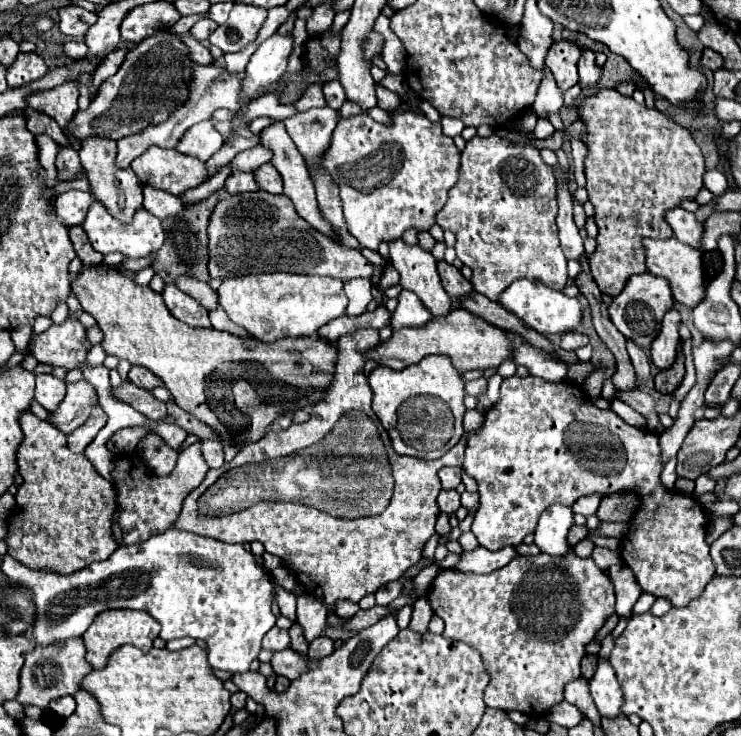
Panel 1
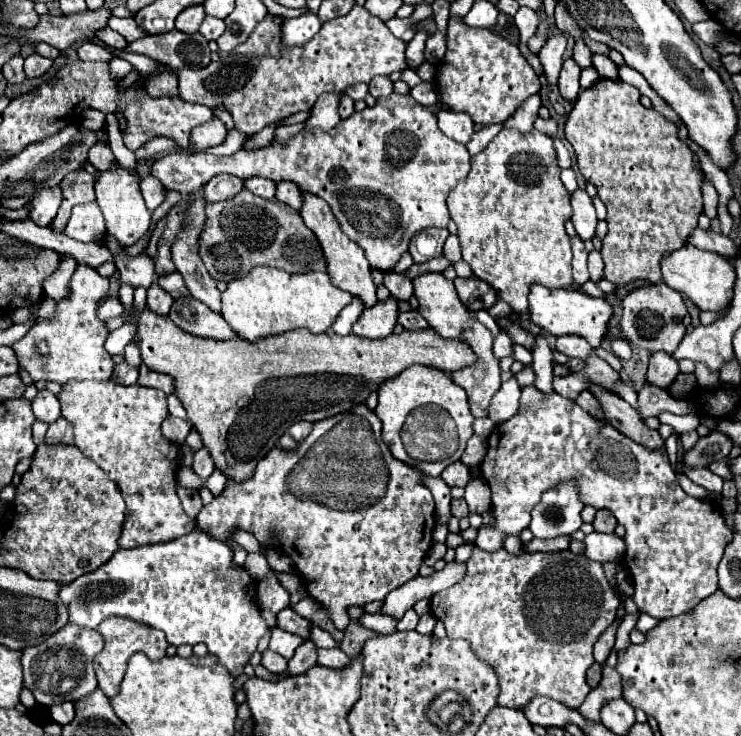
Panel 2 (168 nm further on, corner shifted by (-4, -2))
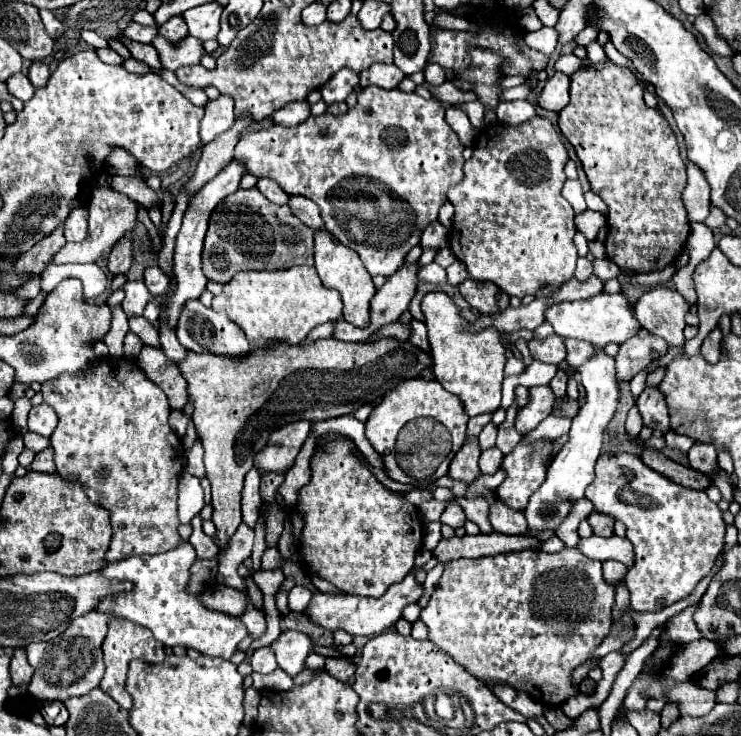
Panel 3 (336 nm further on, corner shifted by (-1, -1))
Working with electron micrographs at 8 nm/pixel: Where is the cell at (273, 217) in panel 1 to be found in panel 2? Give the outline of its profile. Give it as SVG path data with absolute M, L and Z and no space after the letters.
M248 190L238 196L206 204L206 220L200 236L200 256L214 280L232 282L254 266L272 266L284 272L326 272L326 258L314 236L302 222L300 212L280 200L262 200Z

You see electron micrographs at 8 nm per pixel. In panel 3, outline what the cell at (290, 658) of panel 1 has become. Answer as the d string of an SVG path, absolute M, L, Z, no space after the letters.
M259 647L251 653L249 663L253 667L253 671L257 673L271 673L277 669L277 661L275 661L275 653L271 651L271 647Z

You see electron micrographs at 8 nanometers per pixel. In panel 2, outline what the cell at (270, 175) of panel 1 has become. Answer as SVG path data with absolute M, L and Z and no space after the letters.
M282 182L282 184L276 184L276 198L288 206L292 206L294 210L300 210L300 204L302 204L302 198L300 198L300 192L298 192L298 186L296 184L290 184L290 182Z

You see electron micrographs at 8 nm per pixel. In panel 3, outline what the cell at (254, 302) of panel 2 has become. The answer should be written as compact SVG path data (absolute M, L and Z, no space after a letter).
M315 267L243 271L223 285L221 295L213 297L213 311L225 313L237 327L241 327L255 349L273 345L275 341L299 345L313 327L333 323L341 317L341 295L321 283Z

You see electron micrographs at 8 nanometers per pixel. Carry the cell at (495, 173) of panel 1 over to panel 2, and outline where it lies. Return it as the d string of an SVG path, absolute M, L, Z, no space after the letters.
M500 130L480 154L472 156L472 168L466 180L448 194L448 210L458 226L462 258L470 264L474 276L490 284L498 298L506 300L514 312L522 314L528 308L528 290L534 282L546 288L572 286L572 252L570 238L564 230L564 222L572 216L570 192L560 180L560 166L550 136L538 130L530 134Z

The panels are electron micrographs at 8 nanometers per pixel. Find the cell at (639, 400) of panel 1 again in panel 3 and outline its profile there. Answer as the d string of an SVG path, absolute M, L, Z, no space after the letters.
M563 339L565 341L565 349L567 349L567 363L573 367L581 367L591 355L593 355L593 347L587 341L581 339Z

